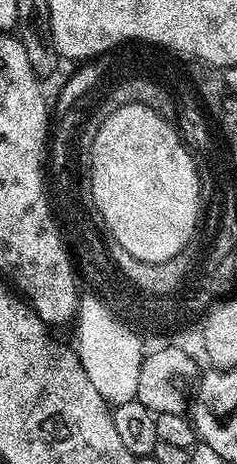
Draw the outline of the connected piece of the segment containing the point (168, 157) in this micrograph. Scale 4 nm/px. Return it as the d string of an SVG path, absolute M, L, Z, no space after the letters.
M123 107L124 110L118 111L118 115L114 115L114 119L110 119L110 123L106 123L106 127L102 127L102 131L98 135L98 147L94 147L92 171L89 173L91 197L94 198L95 207L102 215L103 221L107 223L112 237L124 249L128 249L128 253L132 253L132 257L136 257L141 263L163 263L174 259L176 253L180 253L192 243L190 227L194 223L194 207L198 207L198 183L194 183L194 167L190 167L190 159L186 159L186 151L182 151L182 147L178 147L178 139L174 139L174 135L170 135L170 127L166 127L166 123L162 123L162 119L154 119L154 115L150 115L150 111L145 111L142 107Z

